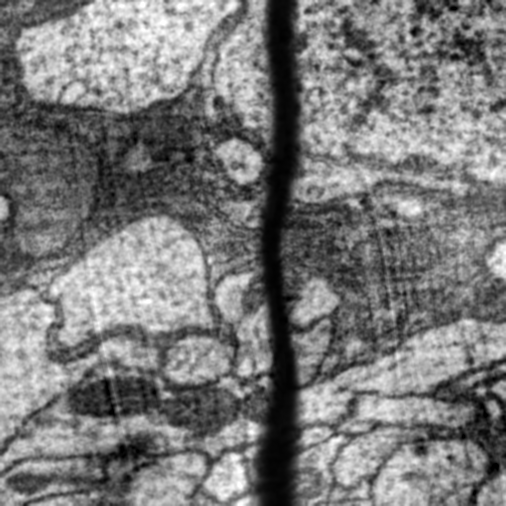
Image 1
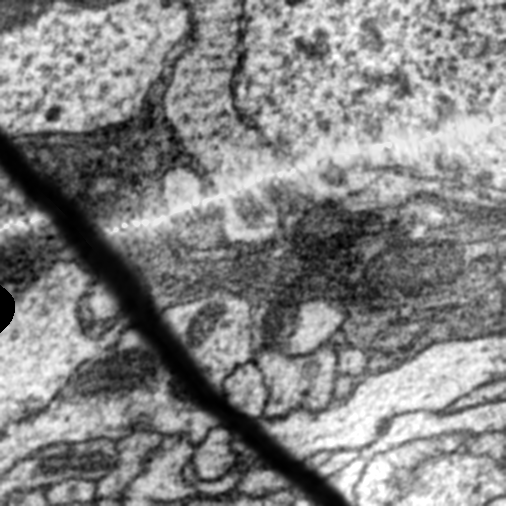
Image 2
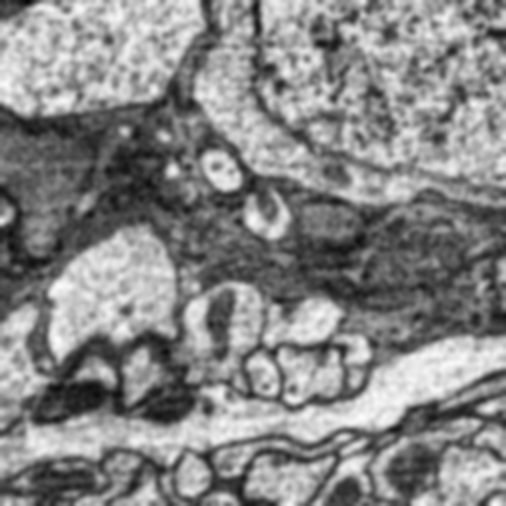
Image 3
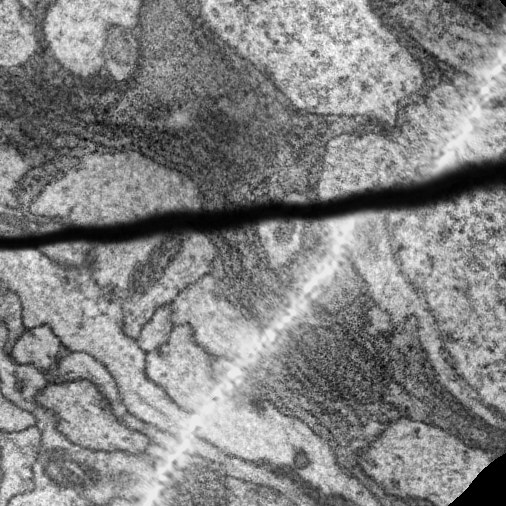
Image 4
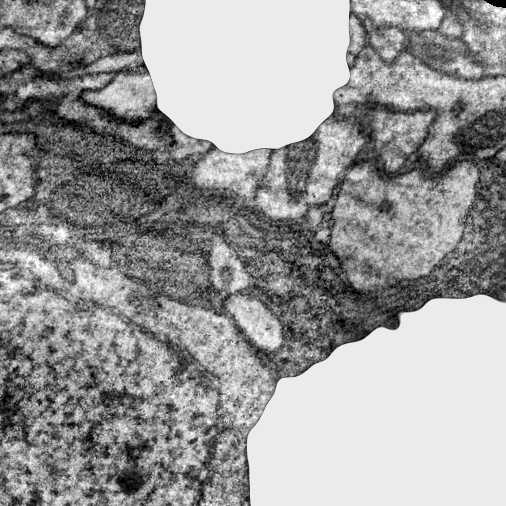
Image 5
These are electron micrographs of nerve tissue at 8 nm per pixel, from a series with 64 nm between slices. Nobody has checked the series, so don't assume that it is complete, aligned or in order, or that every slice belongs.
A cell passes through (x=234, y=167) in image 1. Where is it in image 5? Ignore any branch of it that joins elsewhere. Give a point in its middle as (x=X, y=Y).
(x=263, y=330)

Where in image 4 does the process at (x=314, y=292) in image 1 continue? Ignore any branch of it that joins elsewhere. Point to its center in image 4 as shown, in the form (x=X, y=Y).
(x=218, y=327)

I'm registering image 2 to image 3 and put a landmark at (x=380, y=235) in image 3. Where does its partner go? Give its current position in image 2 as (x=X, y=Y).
(x=378, y=242)

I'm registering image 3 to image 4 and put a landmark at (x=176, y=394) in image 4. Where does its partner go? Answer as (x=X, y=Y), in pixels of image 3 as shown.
(x=321, y=402)

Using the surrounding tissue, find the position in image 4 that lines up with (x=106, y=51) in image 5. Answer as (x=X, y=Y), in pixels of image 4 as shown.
(x=238, y=481)

